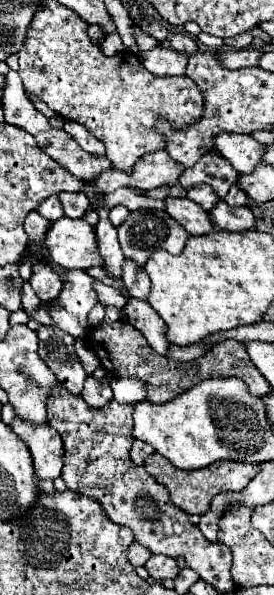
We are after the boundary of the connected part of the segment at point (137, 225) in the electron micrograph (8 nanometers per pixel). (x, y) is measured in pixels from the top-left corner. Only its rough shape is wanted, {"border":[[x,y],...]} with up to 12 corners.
{"border":[[135,210],[117,228],[125,258],[143,268],[191,236],[165,210]]}

